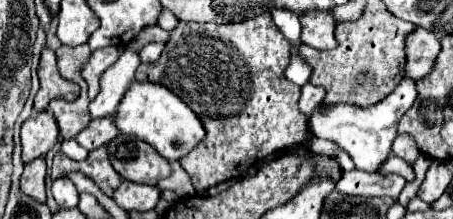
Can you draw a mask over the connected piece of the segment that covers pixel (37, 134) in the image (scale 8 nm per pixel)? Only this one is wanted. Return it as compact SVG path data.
M39 111L23 121L21 125L21 145L23 145L23 163L29 163L45 155L59 137L59 125L51 111Z

